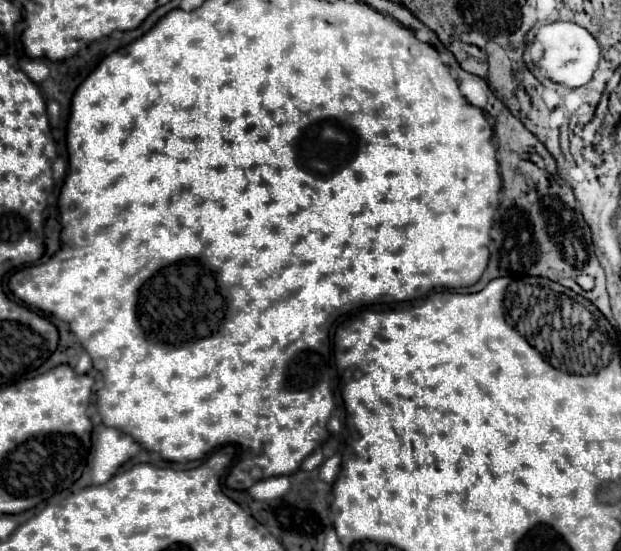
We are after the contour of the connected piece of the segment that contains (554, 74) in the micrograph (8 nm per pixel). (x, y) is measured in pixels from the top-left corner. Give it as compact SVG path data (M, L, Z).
M557 21L551 25L543 25L537 31L535 39L543 45L543 51L545 51L539 61L539 67L547 71L551 81L567 85L567 87L581 87L591 81L593 71L597 69L597 63L601 59L601 47L587 29L583 29L581 25L575 25L575 23Z

